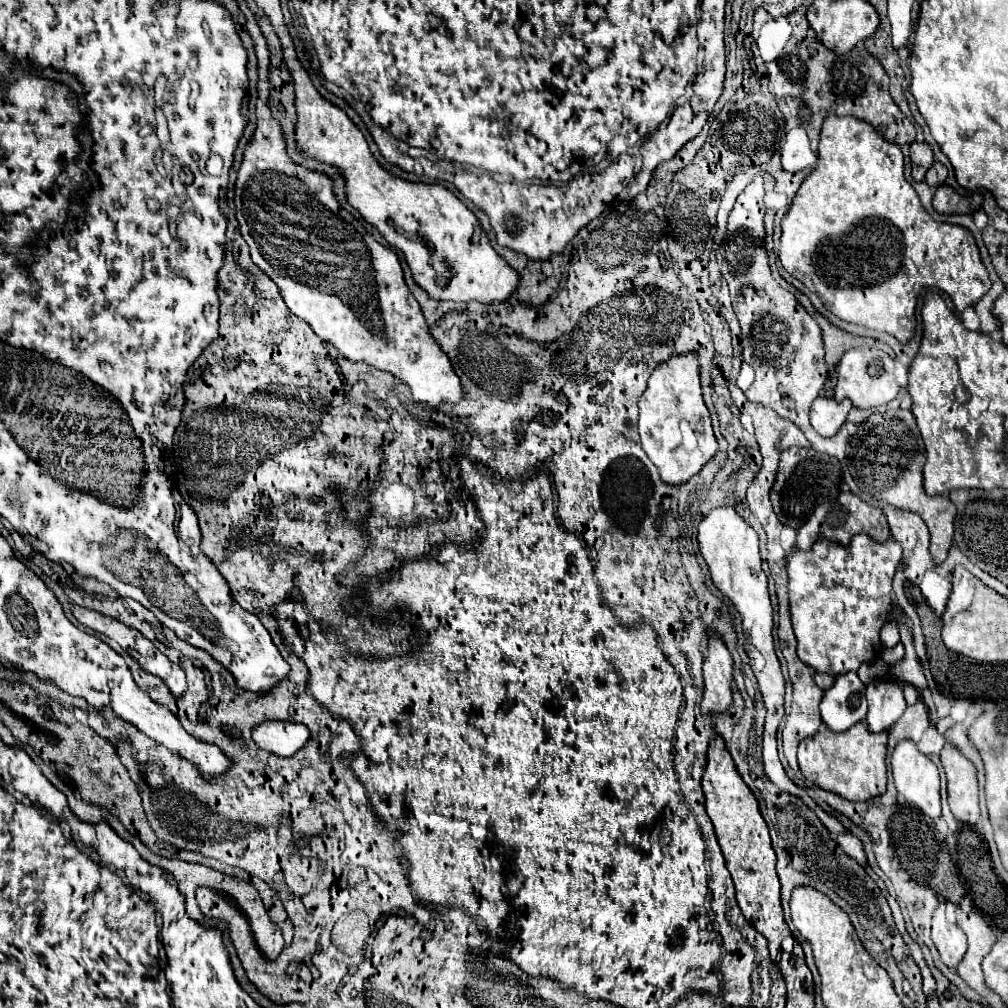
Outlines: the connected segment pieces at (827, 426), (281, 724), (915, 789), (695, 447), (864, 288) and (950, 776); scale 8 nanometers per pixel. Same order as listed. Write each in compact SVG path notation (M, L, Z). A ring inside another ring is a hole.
M817 397L811 405L811 425L813 425L813 429L823 437L835 435L837 429L845 423L851 407L853 405L847 399L835 401L835 399L827 399L827 397Z
M267 719L267 723L255 725L253 731L253 741L261 749L281 757L291 757L305 745L307 739L309 739L309 729L303 723L291 723L291 721Z
M903 739L897 743L893 757L891 757L891 767L893 767L893 779L897 785L897 791L905 795L905 799L919 807L925 815L931 819L941 815L941 779L939 779L939 769L937 765L917 749L917 743L911 739Z
M695 351L675 355L653 369L647 389L639 399L639 435L643 451L669 485L685 483L713 459L717 453L717 439L713 435L709 409L703 401L699 357Z
M829 115L823 123L823 131L821 131L821 141L819 141L819 159L817 159L817 167L807 175L807 179L801 183L797 195L793 197L791 209L787 211L787 215L781 221L781 249L779 249L779 259L781 265L785 267L785 271L789 275L793 275L795 279L799 279L807 289L811 287L813 293L817 293L823 301L823 305L837 315L843 321L855 323L855 325L863 325L867 329L877 329L877 331L885 331L891 333L895 339L899 339L899 343L909 343L915 335L915 307L917 307L917 299L921 295L921 291L925 287L937 287L941 291L945 291L951 301L955 303L957 311L963 313L965 307L975 307L975 303L979 303L979 299L991 289L991 281L987 275L987 269L981 263L979 257L979 249L975 243L975 237L971 235L971 231L967 231L965 227L959 225L951 225L951 223L939 223L933 221L931 215L923 209L915 189L905 181L903 175L903 153L897 145L885 141L873 127L869 127L865 121L859 121L855 117L837 117L837 115Z
M945 743L941 763L947 773L947 791L953 815L967 825L975 825L979 821L977 767L965 759L953 743Z

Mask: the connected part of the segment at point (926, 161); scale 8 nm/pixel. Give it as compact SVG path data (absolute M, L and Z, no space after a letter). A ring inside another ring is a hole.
M911 143L911 151L909 151L911 163L913 163L913 179L915 181L923 181L927 169L933 163L933 151L927 143Z

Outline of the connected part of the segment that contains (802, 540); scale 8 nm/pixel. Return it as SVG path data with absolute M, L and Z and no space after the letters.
M841 493L837 499L833 501L827 501L823 505L819 505L813 515L809 517L809 521L799 529L799 535L797 535L797 547L799 549L809 549L811 543L817 539L817 537L825 537L825 539L831 539L831 541L839 541L841 545L847 545L849 539L857 533L867 533L871 535L875 541L887 541L891 537L891 531L889 531L889 525L887 525L887 517L883 515L881 509L861 501L857 495L853 493Z

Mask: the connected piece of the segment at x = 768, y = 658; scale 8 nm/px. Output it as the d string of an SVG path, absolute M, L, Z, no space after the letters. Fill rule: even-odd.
M731 507L713 509L699 523L699 529L697 531L699 531L699 535L697 535L699 549L701 549L701 555L703 555L705 563L707 563L707 567L709 567L713 585L735 605L735 609L739 611L741 621L743 621L743 631L745 631L745 637L747 637L745 651L749 655L749 665L751 665L751 669L753 669L753 673L757 677L757 683L759 683L759 689L761 689L761 695L763 695L763 701L765 701L765 709L767 709L767 715L765 715L765 733L763 733L763 767L765 767L767 777L779 789L785 789L785 791L801 797L817 813L817 817L821 819L821 823L831 831L833 839L843 847L843 851L849 857L853 857L861 867L867 869L867 857L865 857L861 839L855 837L855 835L851 835L851 833L847 833L847 831L843 831L843 825L833 815L829 815L827 811L823 811L807 795L807 791L803 787L795 785L785 775L785 769L783 769L783 765L779 761L779 755L777 755L777 727L779 727L779 721L783 717L785 679L781 675L781 665L779 665L779 659L777 659L775 649L773 649L773 635L771 635L771 629L773 629L773 609L771 609L769 591L767 591L767 575L761 569L757 533Z

